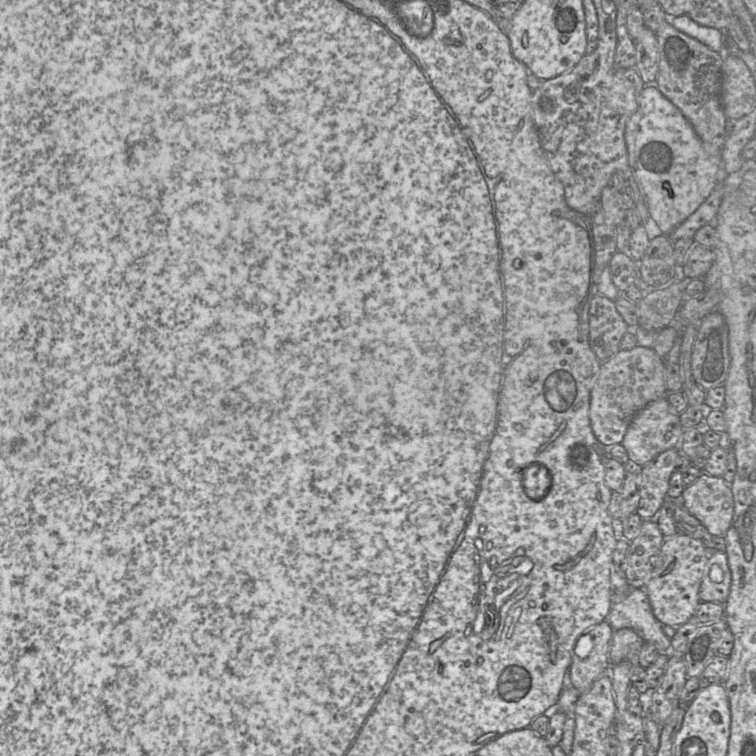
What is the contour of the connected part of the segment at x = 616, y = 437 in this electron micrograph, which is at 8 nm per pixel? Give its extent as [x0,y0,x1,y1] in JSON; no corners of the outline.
[590,345,667,446]

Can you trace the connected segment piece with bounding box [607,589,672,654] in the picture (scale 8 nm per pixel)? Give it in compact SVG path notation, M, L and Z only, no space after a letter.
M631 589L625 598L614 601L607 621L614 630L635 630L643 640L653 643L660 654L671 653L672 638L663 632L663 624L655 617L644 589Z

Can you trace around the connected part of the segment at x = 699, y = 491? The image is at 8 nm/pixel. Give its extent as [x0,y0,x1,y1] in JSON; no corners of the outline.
[682,473,734,536]

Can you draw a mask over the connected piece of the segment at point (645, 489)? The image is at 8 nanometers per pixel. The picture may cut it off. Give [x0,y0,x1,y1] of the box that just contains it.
[636,448,679,520]

